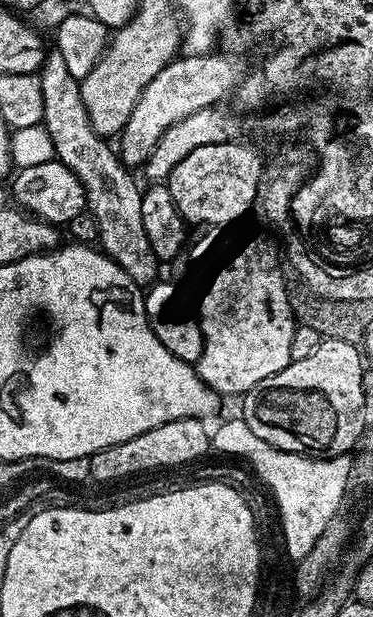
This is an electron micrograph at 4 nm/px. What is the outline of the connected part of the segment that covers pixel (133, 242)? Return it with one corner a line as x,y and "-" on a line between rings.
56,48
50,49
46,55
44,60
44,65
41,68
39,73
40,75
40,85
43,91
43,110
44,110
44,118
42,123
44,128
48,132
52,143
54,144
55,156
56,159
60,161
61,164
67,166
68,169
73,170
74,174
80,180
80,184
84,186
85,190
85,201
86,205
90,212
93,213
93,217
96,218
96,225
99,226
100,234
98,236
98,243
100,249
105,253
105,255
112,258
115,263
120,266
121,271
128,274
129,279
134,280
139,286
149,286
154,283
158,279
157,275
157,267
159,267
159,261
157,259
157,255
153,253
151,250
151,242
147,242
147,230
143,230
143,206
141,205
141,194
142,189
140,187
137,188
137,184
132,180
131,177
128,176
126,165
122,164
120,161
120,157
118,153
108,145
110,144
104,137
98,135
98,133
94,130
94,128
90,124
89,115
86,112
86,107
83,106
82,94
81,94
81,86
80,81
77,81
74,78
73,74
68,73
68,67
64,64
63,54
60,54

